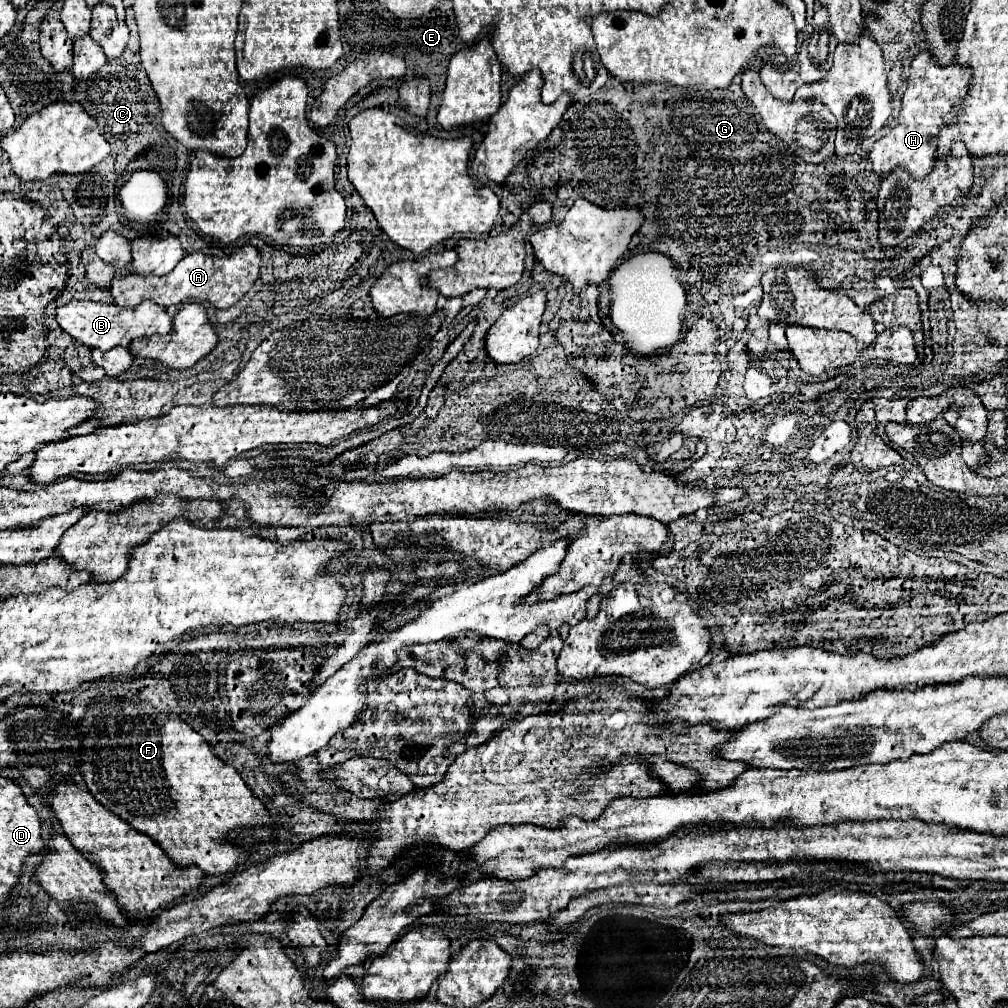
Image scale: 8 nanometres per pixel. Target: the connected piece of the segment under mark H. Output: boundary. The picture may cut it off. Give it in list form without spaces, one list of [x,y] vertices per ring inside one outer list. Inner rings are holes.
[[[920,53],[910,65],[908,89],[902,97],[902,111],[898,117],[898,125],[890,131],[890,135],[878,139],[874,149],[870,151],[870,161],[874,165],[874,173],[886,177],[894,171],[894,167],[906,167],[914,179],[922,179],[928,171],[934,169],[934,151],[936,151],[936,135],[944,127],[944,117],[954,111],[968,93],[970,71],[960,65],[942,67],[930,53]]]

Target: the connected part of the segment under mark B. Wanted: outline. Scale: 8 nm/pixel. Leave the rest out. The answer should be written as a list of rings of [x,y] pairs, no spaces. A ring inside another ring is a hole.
[[[70,301],[56,309],[56,321],[78,343],[90,349],[98,347],[102,351],[110,351],[112,347],[118,347],[118,345],[130,347],[134,339],[152,339],[154,335],[168,341],[172,331],[172,319],[168,317],[166,309],[152,301],[144,301],[134,309],[122,309],[118,305],[104,305],[94,301]]]

